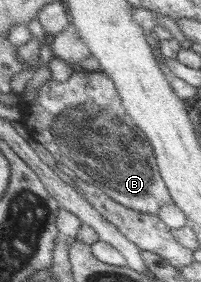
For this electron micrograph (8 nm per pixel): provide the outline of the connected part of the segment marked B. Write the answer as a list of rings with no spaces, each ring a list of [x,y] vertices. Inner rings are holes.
[[[74,68],[74,73],[72,73],[70,78],[66,79],[66,81],[58,82],[52,78],[49,79],[38,88],[38,93],[36,93],[32,101],[21,101],[21,103],[19,103],[19,107],[21,109],[22,116],[16,125],[26,135],[26,137],[34,145],[48,148],[49,152],[52,152],[52,146],[56,146],[56,152],[54,152],[53,156],[58,154],[58,158],[66,156],[68,160],[72,160],[72,162],[74,162],[80,170],[84,170],[84,172],[92,178],[93,185],[104,191],[104,193],[106,193],[112,200],[116,200],[116,202],[119,202],[119,204],[122,204],[129,210],[145,214],[157,214],[161,210],[162,206],[165,206],[165,204],[172,204],[173,201],[171,200],[171,196],[169,195],[168,189],[160,176],[152,147],[146,140],[144,134],[142,134],[142,131],[132,122],[132,120],[130,120],[130,116],[126,114],[125,108],[121,103],[121,98],[115,88],[115,84],[112,82],[111,78],[108,78],[108,75],[102,74],[100,71],[88,72]]]

